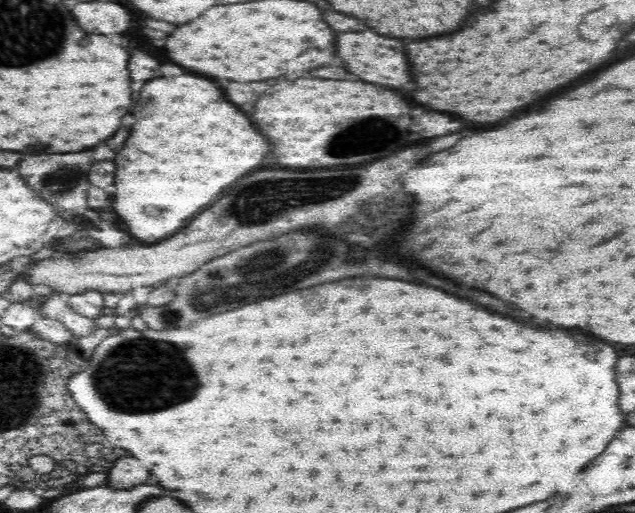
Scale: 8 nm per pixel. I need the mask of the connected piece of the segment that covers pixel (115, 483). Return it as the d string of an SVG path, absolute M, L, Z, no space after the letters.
M134 456L118 458L106 473L106 484L111 488L133 488L149 480L147 468Z

